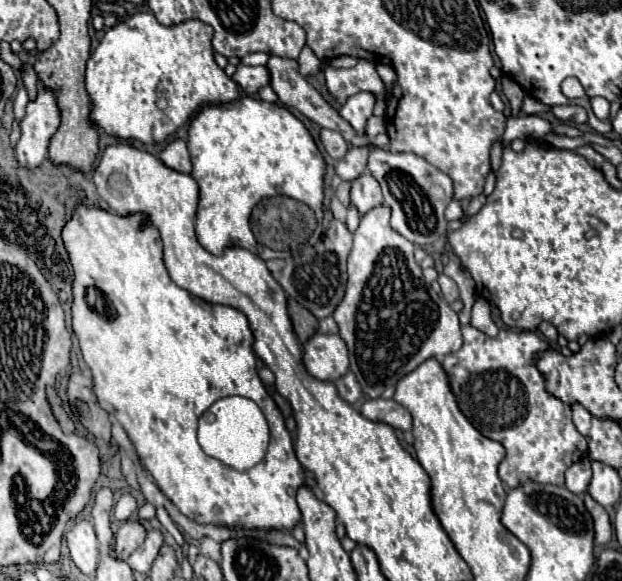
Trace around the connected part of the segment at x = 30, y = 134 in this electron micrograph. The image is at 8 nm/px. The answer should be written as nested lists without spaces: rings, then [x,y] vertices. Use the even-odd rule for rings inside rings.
[[[38,83],[38,99],[28,103],[26,117],[20,123],[22,137],[16,147],[20,167],[36,169],[48,155],[48,143],[60,125],[60,111],[54,93]]]

